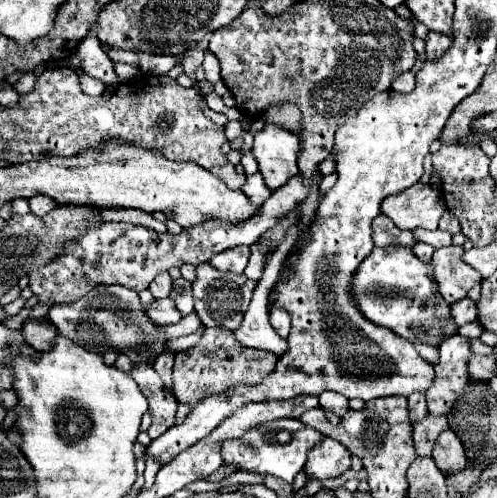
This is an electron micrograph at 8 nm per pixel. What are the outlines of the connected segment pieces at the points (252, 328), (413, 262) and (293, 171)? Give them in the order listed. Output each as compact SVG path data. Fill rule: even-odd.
M295 224L295 226L291 226L291 230L287 232L285 242L283 242L283 244L273 252L273 256L269 258L269 262L267 262L267 266L265 266L265 270L263 270L263 276L261 276L261 280L259 280L255 292L253 292L253 300L251 300L251 304L249 304L249 310L245 312L243 324L241 324L239 330L233 332L233 334L235 334L235 340L237 340L239 344L247 346L247 348L265 350L265 352L271 352L271 354L275 354L275 356L281 356L281 354L287 352L287 340L281 338L281 336L277 336L277 332L275 332L275 330L271 328L271 324L269 324L269 306L267 306L267 298L269 298L269 290L271 290L271 288L277 284L277 280L279 280L281 262L287 258L289 248L295 246L297 236L299 236L299 228L297 228L297 224Z
M375 246L369 258L365 258L361 266L357 266L357 274L351 282L351 294L357 302L357 308L361 310L361 314L365 314L365 318L369 318L369 322L393 330L397 336L409 340L411 344L421 342L439 346L443 342L439 334L445 332L443 322L449 316L449 304L439 294L439 286L429 278L427 264L421 262L411 248ZM381 286L387 286L391 294L383 296L383 292L379 290Z
M267 124L259 134L255 134L251 152L257 158L259 172L269 190L281 188L289 178L299 174L299 138L285 128Z

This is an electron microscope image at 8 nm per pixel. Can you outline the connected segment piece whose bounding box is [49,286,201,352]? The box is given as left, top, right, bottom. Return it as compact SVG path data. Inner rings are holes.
M97 286L87 296L73 304L55 304L49 310L49 320L53 326L73 340L77 346L83 346L87 350L91 348L109 348L115 352L125 352L129 346L137 350L141 344L155 344L161 340L175 340L179 336L187 336L195 332L201 326L199 316L193 312L185 316L179 324L171 326L157 326L151 322L151 318L145 314L145 308L141 306L141 300L137 292L123 288L123 286Z

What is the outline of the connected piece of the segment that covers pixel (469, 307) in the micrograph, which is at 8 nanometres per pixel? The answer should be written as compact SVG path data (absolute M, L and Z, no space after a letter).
M463 298L461 302L455 302L451 306L451 316L453 316L453 322L457 322L457 326L469 324L477 320L477 304L471 298Z

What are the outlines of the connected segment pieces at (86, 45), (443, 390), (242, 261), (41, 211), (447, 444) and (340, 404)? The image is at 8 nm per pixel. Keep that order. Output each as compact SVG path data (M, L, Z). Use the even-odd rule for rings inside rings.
M87 36L79 42L77 46L77 56L83 60L83 70L85 74L105 82L107 86L115 88L121 82L121 78L115 74L113 70L113 62L109 60L109 56L101 50L101 42L97 42L97 36Z
M455 334L445 340L441 346L441 360L435 366L435 382L427 390L427 406L429 414L449 414L455 402L463 394L469 374L467 374L467 358L471 354L469 338Z
M235 246L235 248L223 250L221 254L215 254L211 260L211 266L215 266L217 270L223 270L223 272L243 274L243 270L249 262L249 254L251 254L251 250L247 246Z
M33 196L33 198L29 198L29 208L31 208L31 212L35 216L45 216L55 206L57 206L57 202L53 202L51 198L45 198L45 196Z
M445 430L437 438L435 450L433 450L433 460L437 462L437 468L443 474L449 474L449 470L453 470L453 474L455 474L455 472L461 472L467 468L463 444L451 430Z
M325 392L319 396L319 406L323 410L331 410L337 416L343 416L349 412L349 400L337 392Z

